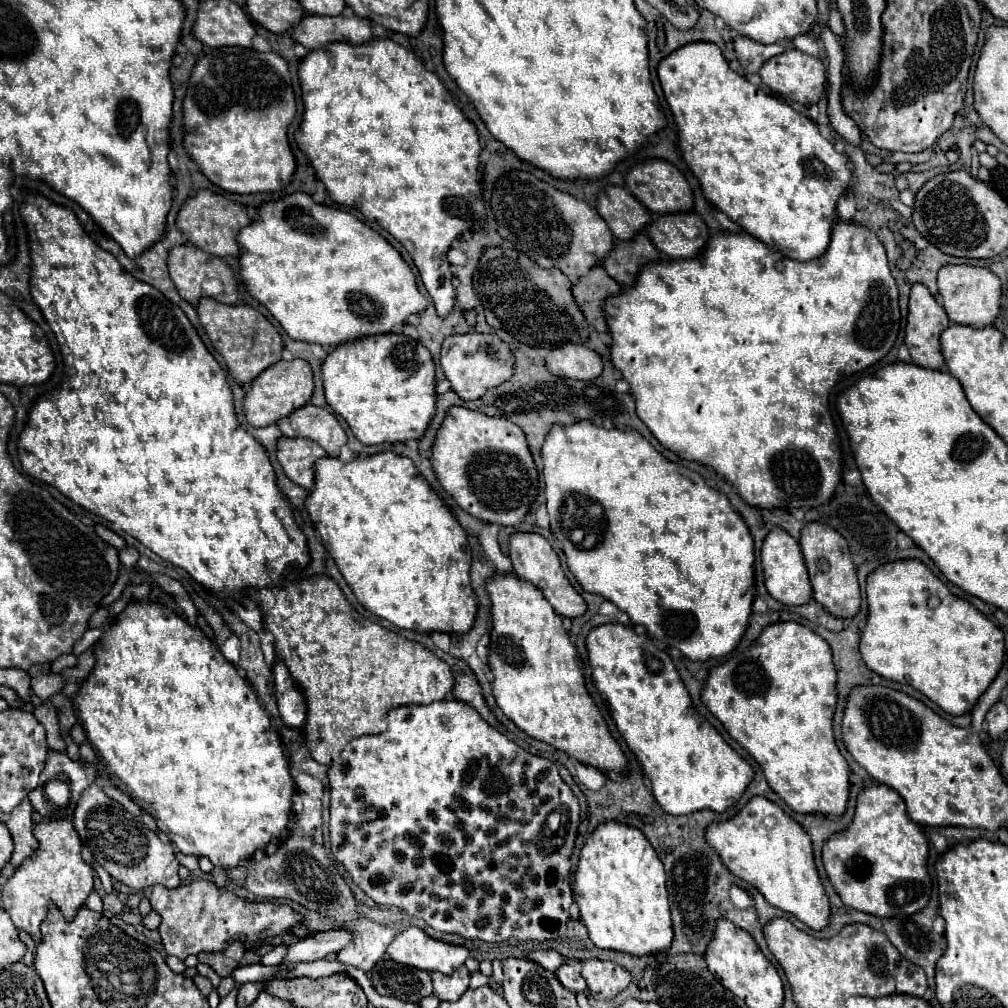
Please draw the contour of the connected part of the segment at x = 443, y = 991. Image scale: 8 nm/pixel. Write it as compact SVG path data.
M460 966L460 970L452 974L442 974L442 972L432 972L432 982L434 982L434 994L440 1000L456 1000L460 998L466 988L468 988L470 972L466 966Z

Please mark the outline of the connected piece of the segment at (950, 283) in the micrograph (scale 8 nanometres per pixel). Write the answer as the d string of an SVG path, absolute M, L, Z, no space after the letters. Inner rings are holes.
M942 266L938 270L938 292L942 296L942 306L950 318L950 322L956 324L970 324L976 328L988 326L994 322L1000 310L1000 280L996 274L992 274L988 268L978 266Z

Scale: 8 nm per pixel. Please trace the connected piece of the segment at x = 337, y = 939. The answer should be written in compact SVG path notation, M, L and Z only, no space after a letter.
M344 928L318 932L316 936L310 936L306 940L300 940L298 944L290 946L284 964L292 966L296 962L320 960L320 958L326 958L328 954L338 954L338 950L346 948L350 942L354 942L354 934Z

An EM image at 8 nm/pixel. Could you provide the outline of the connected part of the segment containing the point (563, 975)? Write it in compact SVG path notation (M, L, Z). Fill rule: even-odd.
M570 960L562 968L558 968L556 970L556 978L570 992L586 992L588 990L588 984L584 982L584 978L580 974L580 962L578 960L574 960L574 962Z

